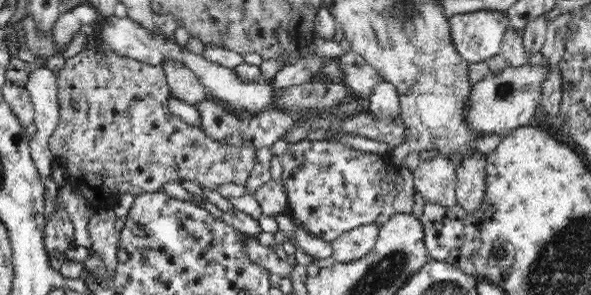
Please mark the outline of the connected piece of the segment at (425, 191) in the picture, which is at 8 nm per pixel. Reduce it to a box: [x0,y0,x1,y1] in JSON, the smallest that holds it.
[412,154,458,206]

